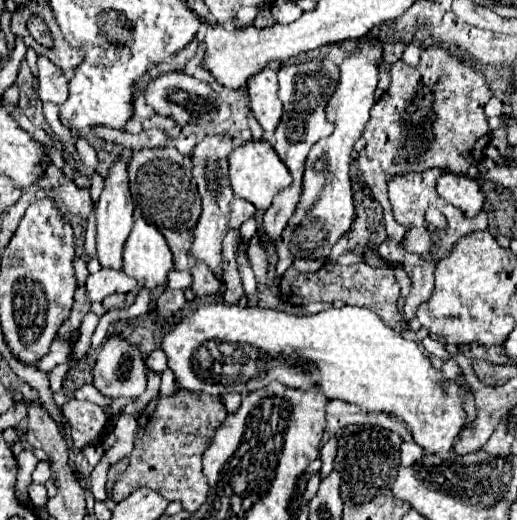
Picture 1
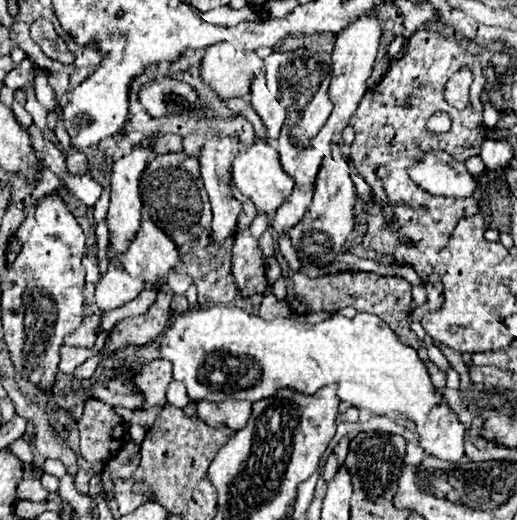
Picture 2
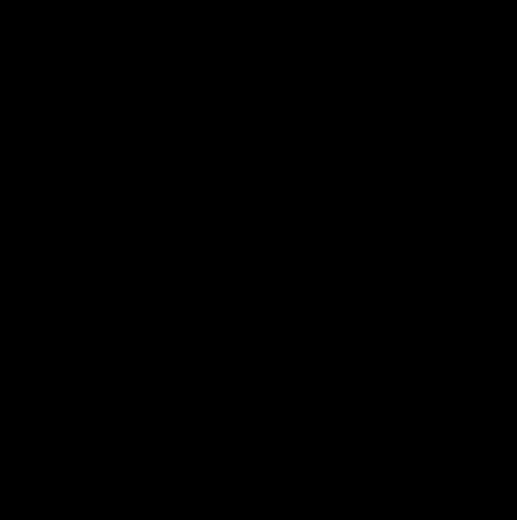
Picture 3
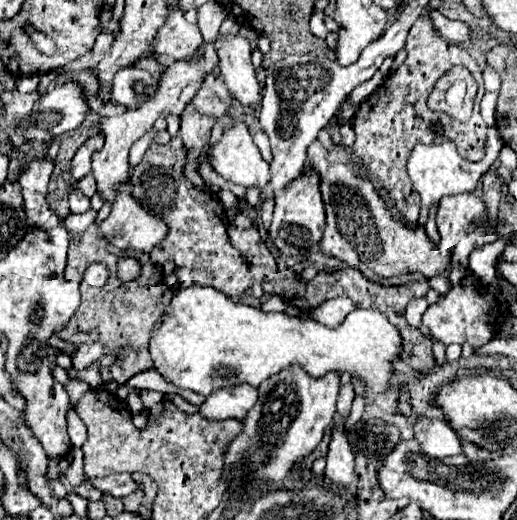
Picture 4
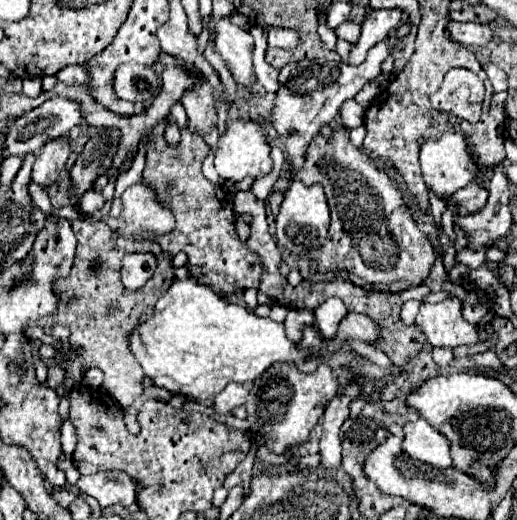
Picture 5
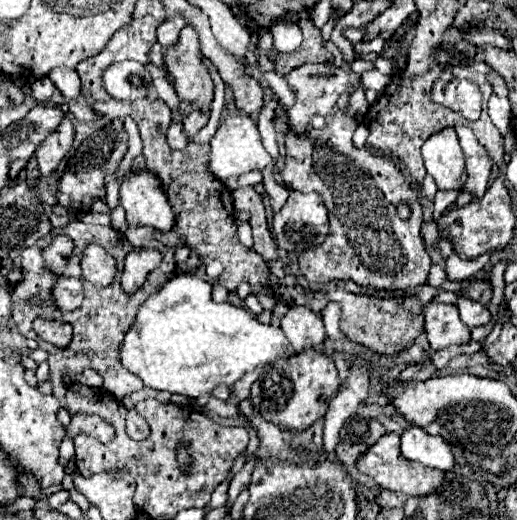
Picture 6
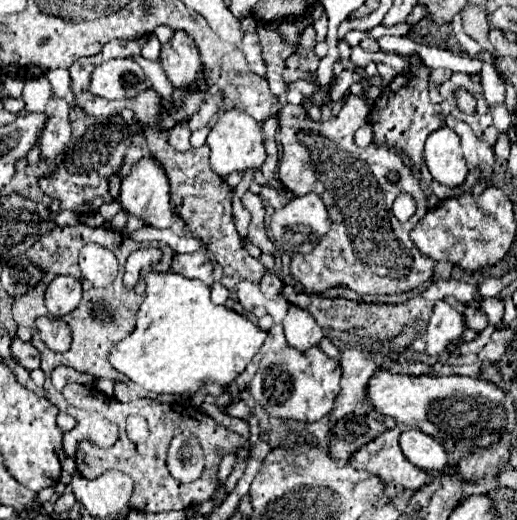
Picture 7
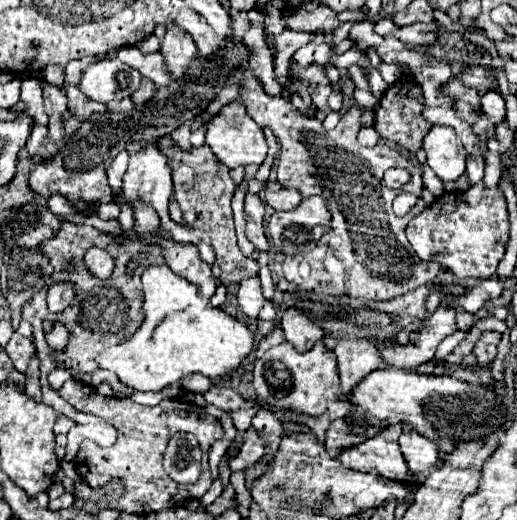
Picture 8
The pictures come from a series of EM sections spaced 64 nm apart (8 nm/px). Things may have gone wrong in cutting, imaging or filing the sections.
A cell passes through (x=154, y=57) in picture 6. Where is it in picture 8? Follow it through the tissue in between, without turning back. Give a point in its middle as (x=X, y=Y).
(x=151, y=45)

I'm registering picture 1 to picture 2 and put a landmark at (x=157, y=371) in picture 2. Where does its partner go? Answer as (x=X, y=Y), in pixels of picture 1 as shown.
(x=148, y=363)

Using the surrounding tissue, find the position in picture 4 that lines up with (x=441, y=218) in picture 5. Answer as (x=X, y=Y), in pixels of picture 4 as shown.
(x=433, y=219)

